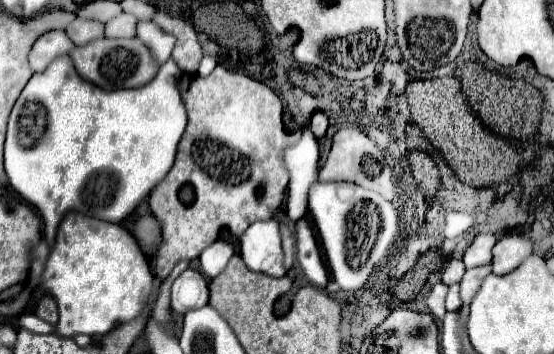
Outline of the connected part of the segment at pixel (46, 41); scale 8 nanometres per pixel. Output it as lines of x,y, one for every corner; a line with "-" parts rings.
49,31
49,33
41,35
29,55
31,69
45,71
45,67
47,67
47,63
51,63
51,59
55,59
59,55
67,55
67,51
71,51
71,47
73,47
73,43
71,43
71,39
67,39
65,31

